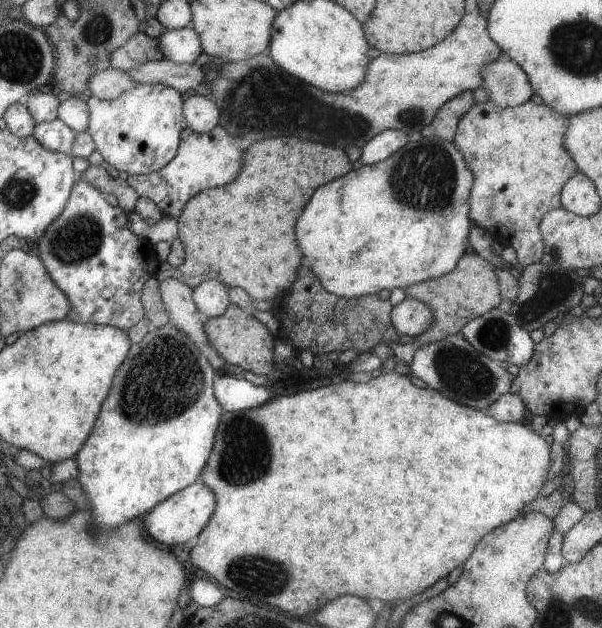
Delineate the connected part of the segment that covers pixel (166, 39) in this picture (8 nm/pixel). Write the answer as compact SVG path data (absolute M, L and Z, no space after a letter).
M192 28L167 30L158 37L165 58L180 64L193 63L203 52L201 38Z

